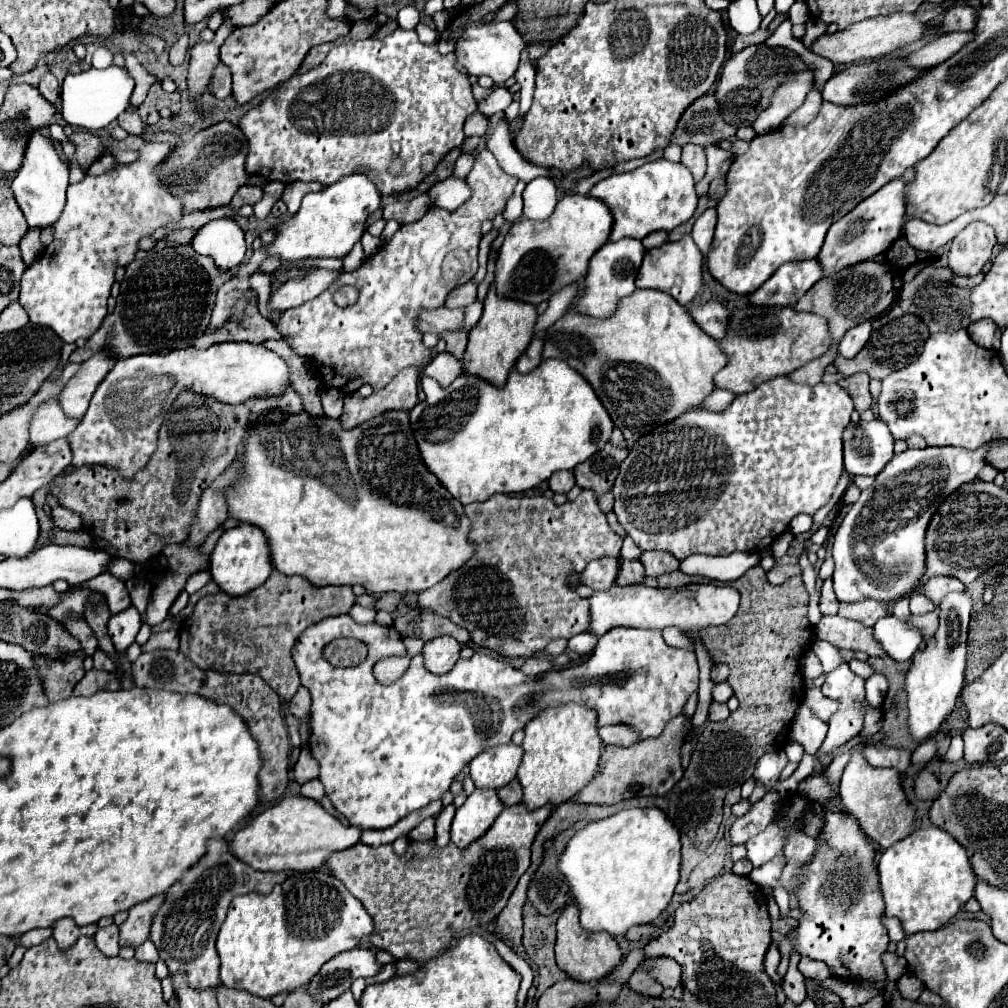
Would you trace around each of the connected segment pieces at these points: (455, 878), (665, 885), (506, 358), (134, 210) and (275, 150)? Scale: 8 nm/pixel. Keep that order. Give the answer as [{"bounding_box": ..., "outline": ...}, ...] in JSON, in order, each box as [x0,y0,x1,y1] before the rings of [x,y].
[{"bounding_box":[327,804,551,966],"outline":[[[523,804],[507,806],[493,822],[493,826],[467,848],[457,848],[453,842],[447,846],[437,846],[435,840],[411,840],[405,854],[397,854],[393,844],[367,846],[357,842],[349,850],[335,852],[327,866],[331,874],[345,884],[345,888],[361,900],[367,914],[373,918],[375,930],[363,938],[363,944],[369,944],[377,950],[389,952],[395,960],[413,960],[419,966],[427,964],[441,950],[445,950],[455,934],[463,930],[483,928],[491,924],[501,910],[505,908],[509,896],[513,894],[519,878],[531,864],[531,844],[543,822],[551,816],[551,806],[527,812]]]},{"bounding_box":[557,808,679,936],"outline":[[[629,808],[581,828],[561,854],[557,868],[579,904],[581,928],[625,936],[631,926],[653,922],[671,902],[679,882],[679,830],[659,808]]]},{"bounding_box":[463,284,537,386],"outline":[[[491,284],[487,298],[485,298],[485,308],[483,316],[477,322],[477,326],[471,330],[471,338],[465,350],[465,368],[463,372],[473,374],[473,376],[483,376],[485,380],[503,386],[507,380],[509,370],[513,368],[515,360],[519,354],[529,346],[531,336],[533,336],[533,324],[537,320],[537,308],[529,302],[517,302],[513,298],[499,296],[495,290],[495,284]]]},{"bounding_box":[19,142,181,342],"outline":[[[145,142],[139,148],[139,160],[123,164],[109,174],[85,176],[79,184],[71,184],[67,188],[65,210],[53,224],[53,242],[43,250],[39,260],[25,270],[21,278],[19,302],[25,306],[33,324],[53,328],[63,342],[75,342],[77,338],[87,340],[99,330],[103,318],[107,316],[107,298],[115,280],[115,266],[127,266],[133,260],[139,238],[151,236],[155,228],[181,218],[181,202],[165,188],[161,188],[159,178],[153,172],[153,166],[163,162],[169,156],[169,150],[171,148],[167,142]]]},{"bounding_box":[239,28,477,196],"outline":[[[397,28],[393,34],[385,36],[383,40],[379,38],[367,38],[367,40],[359,40],[359,42],[345,42],[345,44],[335,44],[329,54],[325,56],[325,60],[305,72],[305,74],[295,74],[291,80],[283,82],[281,86],[277,86],[261,104],[257,104],[255,108],[251,108],[241,120],[239,120],[239,130],[245,134],[247,142],[249,142],[249,152],[247,152],[247,160],[245,160],[245,170],[247,174],[257,174],[257,176],[263,176],[265,180],[277,180],[277,182],[283,182],[283,184],[291,184],[295,180],[301,180],[301,182],[321,182],[323,186],[329,186],[333,182],[337,182],[339,178],[347,176],[347,174],[353,174],[355,168],[359,166],[365,166],[369,168],[367,176],[377,184],[379,192],[383,196],[391,194],[391,192],[401,192],[401,190],[407,190],[407,188],[415,188],[427,172],[435,170],[435,166],[441,162],[441,158],[461,146],[465,134],[463,134],[463,122],[469,114],[473,114],[477,110],[477,102],[471,94],[471,82],[469,82],[469,76],[467,72],[463,72],[459,66],[457,66],[457,58],[455,54],[441,54],[437,50],[437,44],[423,44],[419,42],[415,30],[403,30],[403,28]]]}]

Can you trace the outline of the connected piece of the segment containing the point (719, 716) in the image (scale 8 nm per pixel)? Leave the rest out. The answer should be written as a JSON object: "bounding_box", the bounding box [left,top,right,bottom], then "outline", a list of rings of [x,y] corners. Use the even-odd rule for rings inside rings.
{"bounding_box":[709,702,729,722],"outline":[[[717,702],[711,704],[711,708],[709,708],[709,720],[711,722],[723,722],[727,716],[729,716],[727,704],[717,704]]]}

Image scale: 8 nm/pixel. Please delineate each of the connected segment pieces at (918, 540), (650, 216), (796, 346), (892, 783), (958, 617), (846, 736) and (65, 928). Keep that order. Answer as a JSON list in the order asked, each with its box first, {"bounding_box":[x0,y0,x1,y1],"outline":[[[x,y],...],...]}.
[{"bounding_box":[835,442,989,602],"outline":[[[989,442],[979,450],[965,448],[907,448],[877,474],[873,486],[861,492],[859,500],[843,518],[835,542],[835,594],[839,602],[875,598],[893,602],[909,594],[925,572],[925,530],[937,510],[937,498],[947,498],[961,484],[971,482],[985,466]]]},{"bounding_box":[589,158,697,240],"outline":[[[665,158],[645,162],[643,166],[625,172],[625,174],[613,174],[593,186],[589,196],[603,200],[611,212],[613,212],[613,230],[611,240],[621,240],[625,236],[631,238],[645,238],[651,232],[665,230],[671,232],[679,224],[687,222],[695,210],[697,210],[697,190],[695,180],[689,168],[685,168],[681,162],[669,162]]]},{"bounding_box":[715,306,829,396],"outline":[[[753,306],[733,310],[727,324],[727,336],[717,340],[727,354],[727,366],[717,372],[715,388],[729,390],[737,396],[753,392],[765,380],[787,376],[809,360],[819,358],[829,348],[825,318],[809,312],[795,312],[781,306]]]},{"bounding_box":[839,744,915,850],"outline":[[[863,744],[855,746],[851,752],[851,758],[843,770],[843,778],[839,784],[839,796],[843,800],[845,810],[859,820],[861,828],[881,846],[881,850],[887,850],[891,844],[913,832],[915,808],[905,800],[899,770],[871,766],[863,756]]]},{"bounding_box":[905,592,971,742],"outline":[[[951,592],[939,604],[939,630],[925,644],[925,648],[917,650],[913,656],[913,668],[905,678],[907,692],[907,708],[909,708],[909,734],[913,740],[921,742],[933,736],[945,722],[945,718],[953,712],[961,688],[965,684],[965,656],[967,656],[967,628],[969,628],[969,612],[971,612],[971,594],[967,592]]]},{"bounding_box":[819,662,865,768],"outline":[[[843,662],[843,664],[839,664],[835,670],[831,670],[831,672],[825,674],[825,684],[821,686],[821,692],[823,692],[825,696],[829,696],[829,698],[841,700],[841,708],[839,708],[839,710],[833,714],[833,718],[829,720],[829,734],[827,734],[827,738],[825,738],[825,742],[823,742],[821,750],[819,750],[821,766],[827,768],[829,754],[831,754],[837,746],[841,746],[841,744],[845,744],[847,740],[851,740],[853,736],[857,736],[857,734],[861,732],[861,728],[863,728],[863,714],[865,714],[865,706],[863,706],[863,700],[865,700],[865,680],[859,678],[859,676],[855,676],[855,674],[849,670],[849,664]]]},{"bounding_box":[53,918,83,948],"outline":[[[61,918],[53,924],[53,938],[57,940],[59,948],[69,948],[75,944],[75,940],[81,936],[83,928],[75,924],[71,918]]]}]

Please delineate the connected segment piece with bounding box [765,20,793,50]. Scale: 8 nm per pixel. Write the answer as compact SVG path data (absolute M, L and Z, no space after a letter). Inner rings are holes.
M785 20L767 40L765 44L767 46L783 46L783 48L789 48L791 50L791 44L793 44L793 34L791 34L791 22Z

